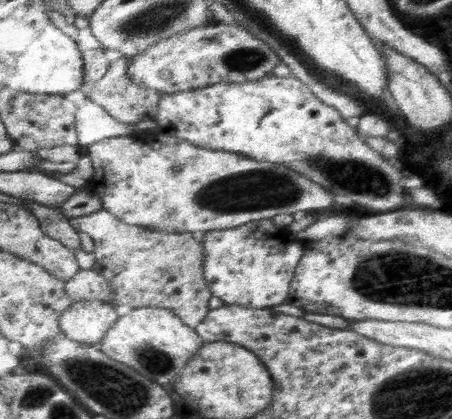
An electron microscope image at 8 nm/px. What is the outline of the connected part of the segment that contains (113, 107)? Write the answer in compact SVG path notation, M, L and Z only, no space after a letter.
M129 57L121 58L110 63L104 76L98 79L98 82L94 83L94 88L92 88L88 97L104 108L112 118L130 125L142 120L154 118L156 116L158 103L164 96L164 92L154 90L153 88L138 86L129 77L129 74L127 74L128 66L130 66Z

